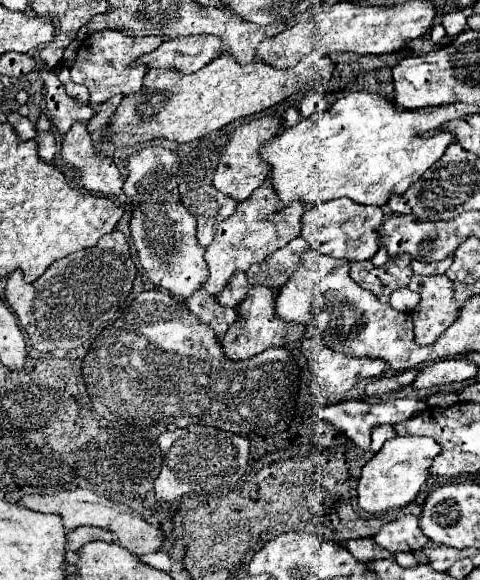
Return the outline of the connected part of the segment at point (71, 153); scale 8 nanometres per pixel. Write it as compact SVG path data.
M74 123L70 131L64 135L62 141L62 155L64 161L72 167L76 167L76 183L82 185L86 191L96 193L112 193L120 203L130 203L130 199L122 193L122 175L118 167L110 167L106 177L102 177L100 167L110 165L110 161L100 159L94 149L94 141L90 139L84 123Z

